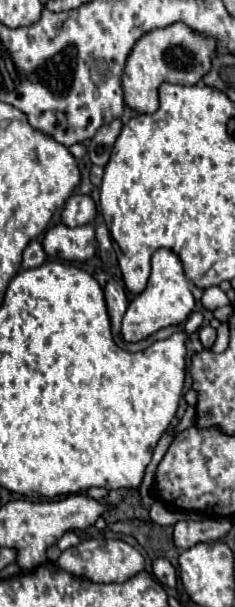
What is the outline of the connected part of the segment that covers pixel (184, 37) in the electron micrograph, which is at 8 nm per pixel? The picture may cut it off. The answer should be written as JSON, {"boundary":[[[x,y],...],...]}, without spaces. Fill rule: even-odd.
{"boundary":[[[175,22],[141,36],[127,58],[123,72],[125,104],[137,112],[153,114],[157,110],[157,90],[163,82],[171,84],[199,84],[209,72],[211,60],[217,54],[217,40],[195,32],[185,22]]]}

